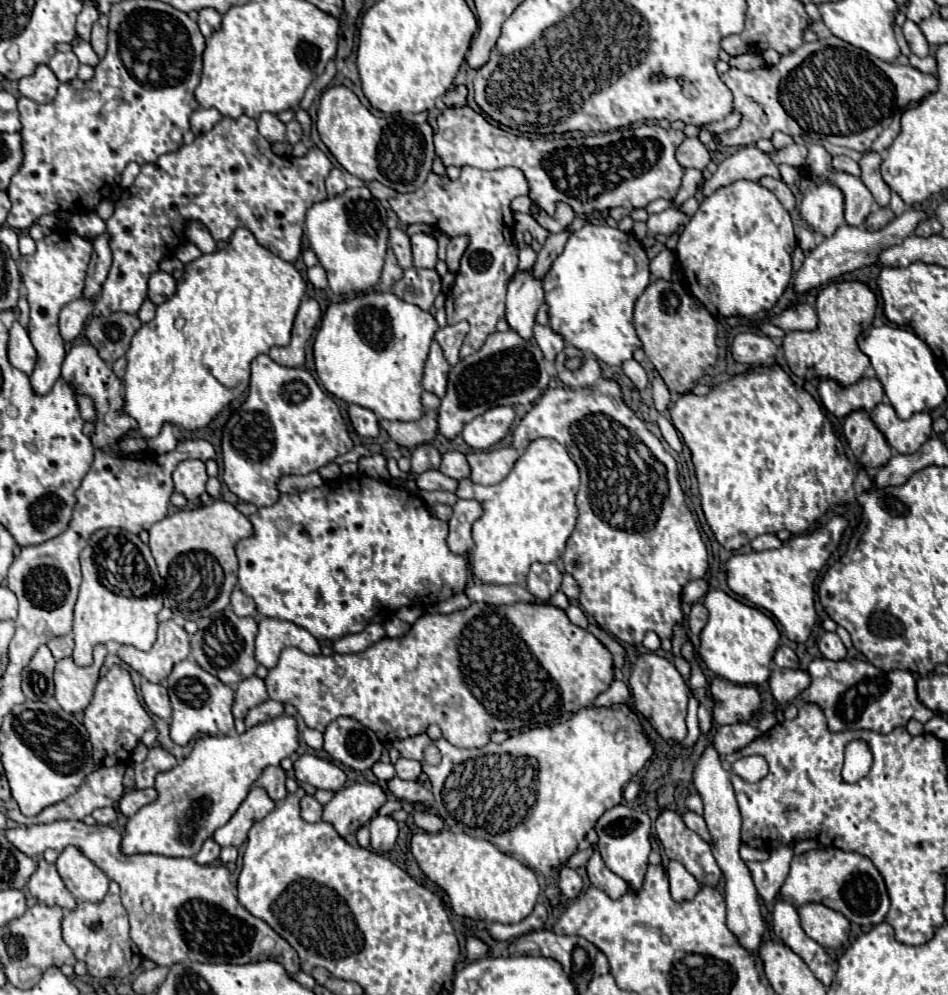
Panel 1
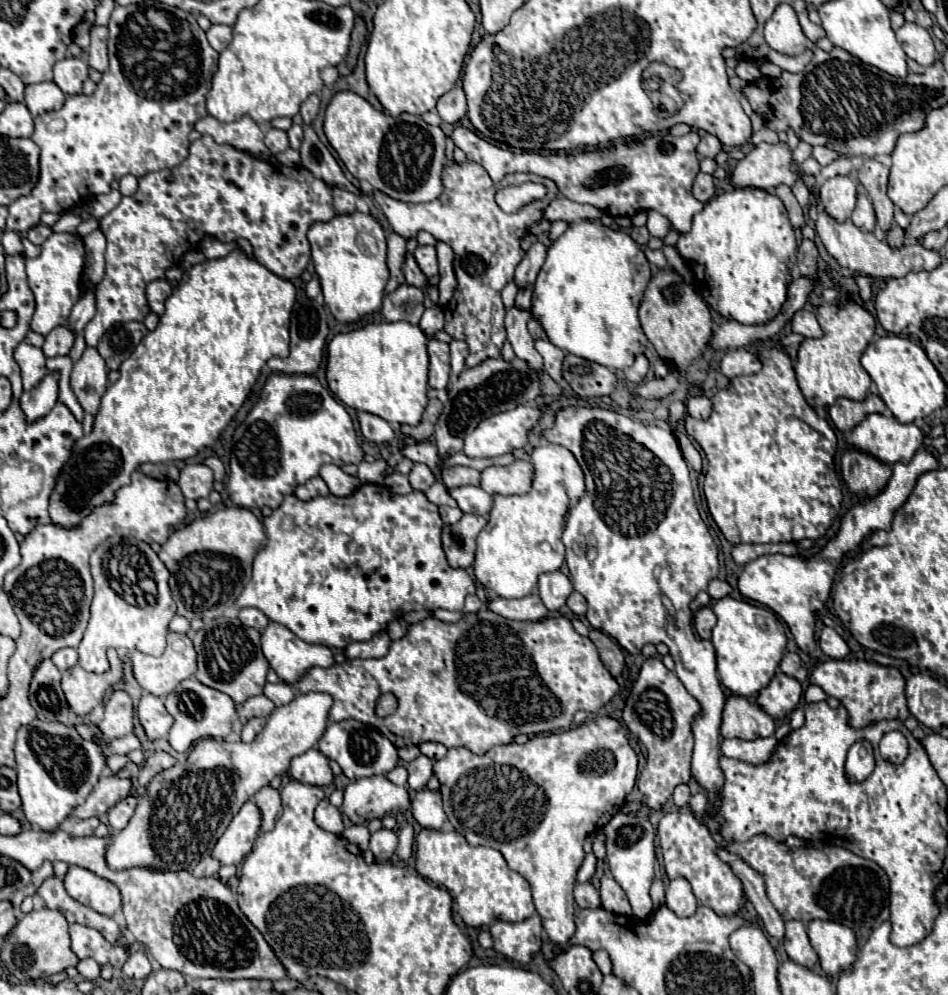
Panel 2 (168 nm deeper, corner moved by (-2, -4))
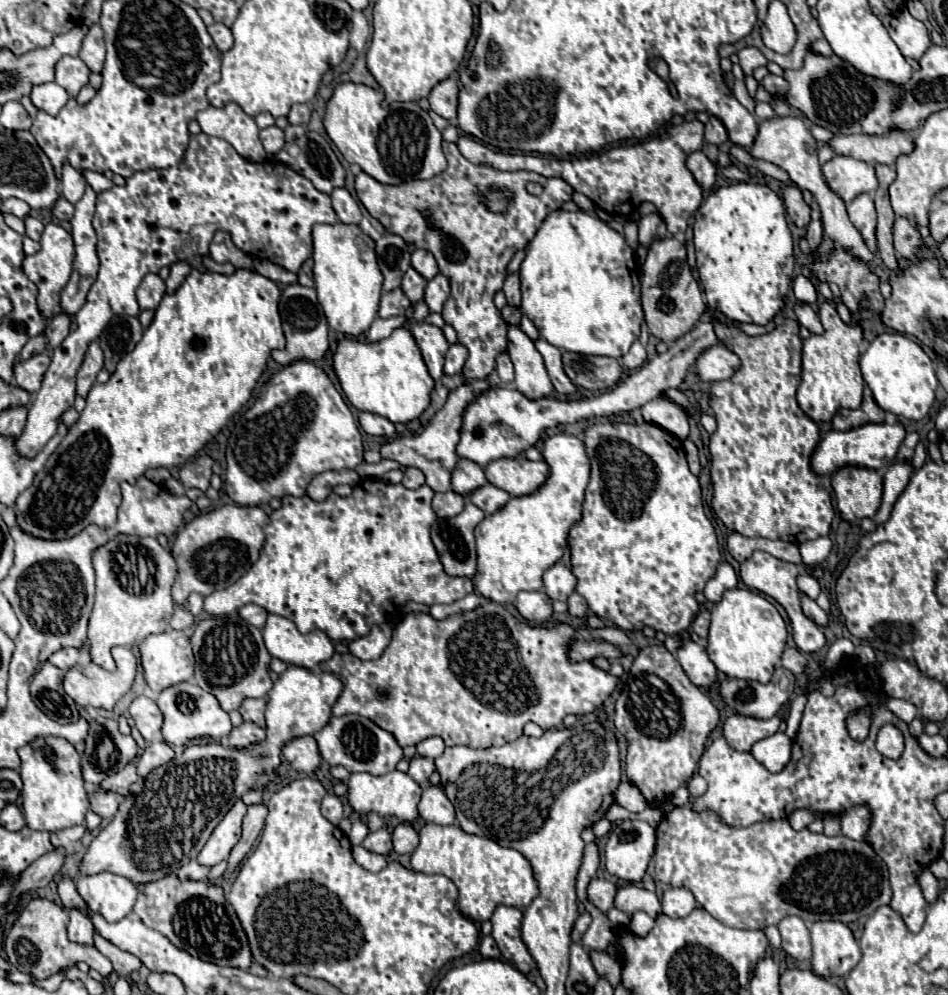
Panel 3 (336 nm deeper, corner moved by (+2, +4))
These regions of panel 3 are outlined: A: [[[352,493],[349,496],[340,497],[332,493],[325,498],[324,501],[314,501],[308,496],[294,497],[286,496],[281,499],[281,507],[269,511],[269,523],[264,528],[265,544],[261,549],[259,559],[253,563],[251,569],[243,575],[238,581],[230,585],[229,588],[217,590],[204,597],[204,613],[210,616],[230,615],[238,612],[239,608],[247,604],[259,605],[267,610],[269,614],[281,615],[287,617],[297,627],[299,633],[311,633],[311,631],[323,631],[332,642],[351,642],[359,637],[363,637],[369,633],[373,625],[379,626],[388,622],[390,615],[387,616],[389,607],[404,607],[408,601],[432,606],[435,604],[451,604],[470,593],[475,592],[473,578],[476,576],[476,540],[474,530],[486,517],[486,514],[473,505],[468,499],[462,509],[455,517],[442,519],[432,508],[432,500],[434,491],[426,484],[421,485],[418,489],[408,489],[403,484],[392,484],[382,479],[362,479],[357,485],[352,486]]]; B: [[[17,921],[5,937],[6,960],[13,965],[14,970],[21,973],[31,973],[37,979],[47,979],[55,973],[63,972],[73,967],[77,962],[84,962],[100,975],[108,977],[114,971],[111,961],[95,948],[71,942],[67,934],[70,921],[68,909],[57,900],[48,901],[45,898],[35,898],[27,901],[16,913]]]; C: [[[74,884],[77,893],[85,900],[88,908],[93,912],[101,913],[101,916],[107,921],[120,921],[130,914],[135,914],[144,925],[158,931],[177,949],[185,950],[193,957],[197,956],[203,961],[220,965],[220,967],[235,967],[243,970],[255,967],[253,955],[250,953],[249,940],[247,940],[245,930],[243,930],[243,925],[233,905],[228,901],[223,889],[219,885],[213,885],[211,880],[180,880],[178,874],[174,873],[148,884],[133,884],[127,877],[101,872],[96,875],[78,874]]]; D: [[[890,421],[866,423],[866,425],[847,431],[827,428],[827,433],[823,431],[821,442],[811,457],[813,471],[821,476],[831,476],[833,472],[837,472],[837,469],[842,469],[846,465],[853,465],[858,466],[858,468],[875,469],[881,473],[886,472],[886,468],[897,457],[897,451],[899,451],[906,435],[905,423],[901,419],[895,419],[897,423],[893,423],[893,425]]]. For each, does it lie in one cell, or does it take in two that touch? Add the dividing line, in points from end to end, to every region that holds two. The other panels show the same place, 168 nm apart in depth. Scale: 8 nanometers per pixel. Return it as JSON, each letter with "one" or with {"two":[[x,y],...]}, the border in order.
{"A":{"two":[[438,518],[430,526],[429,534],[440,563],[448,574],[466,576],[472,579]]},"B":"one","C":{"two":[[136,884],[138,893],[131,910],[132,913]]},"D":"one"}

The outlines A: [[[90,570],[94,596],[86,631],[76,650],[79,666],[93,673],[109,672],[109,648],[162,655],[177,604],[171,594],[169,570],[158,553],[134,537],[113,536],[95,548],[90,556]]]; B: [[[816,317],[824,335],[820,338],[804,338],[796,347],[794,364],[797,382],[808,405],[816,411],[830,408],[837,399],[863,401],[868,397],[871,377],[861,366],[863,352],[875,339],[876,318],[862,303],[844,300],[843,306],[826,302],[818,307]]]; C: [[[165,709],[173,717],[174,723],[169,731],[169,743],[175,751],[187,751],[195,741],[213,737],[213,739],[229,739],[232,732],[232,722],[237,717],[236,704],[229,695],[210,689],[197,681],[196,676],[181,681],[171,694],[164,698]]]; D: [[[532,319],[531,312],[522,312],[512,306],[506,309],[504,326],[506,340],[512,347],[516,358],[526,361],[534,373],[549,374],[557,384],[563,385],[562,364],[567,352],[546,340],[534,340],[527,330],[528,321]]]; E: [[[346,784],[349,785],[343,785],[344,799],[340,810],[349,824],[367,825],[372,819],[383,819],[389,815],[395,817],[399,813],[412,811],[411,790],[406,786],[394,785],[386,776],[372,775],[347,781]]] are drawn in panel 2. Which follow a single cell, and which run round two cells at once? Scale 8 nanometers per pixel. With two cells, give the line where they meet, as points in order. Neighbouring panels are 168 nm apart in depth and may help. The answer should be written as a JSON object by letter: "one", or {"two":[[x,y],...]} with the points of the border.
{"A":"one","B":"one","C":"one","D":{"two":[[534,340],[533,346],[540,355],[544,370]]},"E":"one"}

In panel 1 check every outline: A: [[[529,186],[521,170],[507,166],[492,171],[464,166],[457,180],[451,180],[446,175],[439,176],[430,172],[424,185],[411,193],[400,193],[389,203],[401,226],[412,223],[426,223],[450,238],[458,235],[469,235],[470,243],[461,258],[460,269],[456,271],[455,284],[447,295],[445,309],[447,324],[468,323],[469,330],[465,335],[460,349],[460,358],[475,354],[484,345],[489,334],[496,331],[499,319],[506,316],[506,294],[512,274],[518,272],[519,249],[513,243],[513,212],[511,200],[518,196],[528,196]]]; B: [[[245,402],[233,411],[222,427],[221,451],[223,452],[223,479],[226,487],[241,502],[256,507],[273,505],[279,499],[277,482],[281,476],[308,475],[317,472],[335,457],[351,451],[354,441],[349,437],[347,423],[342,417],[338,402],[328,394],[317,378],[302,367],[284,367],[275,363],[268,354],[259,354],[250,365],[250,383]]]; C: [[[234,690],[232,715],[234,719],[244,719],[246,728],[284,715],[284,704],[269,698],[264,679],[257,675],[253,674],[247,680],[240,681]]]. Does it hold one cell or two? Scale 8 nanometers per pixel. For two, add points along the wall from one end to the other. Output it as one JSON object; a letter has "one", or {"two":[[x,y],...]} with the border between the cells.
{"A":"one","B":"one","C":{"two":[[268,698],[251,708],[244,718]]}}

